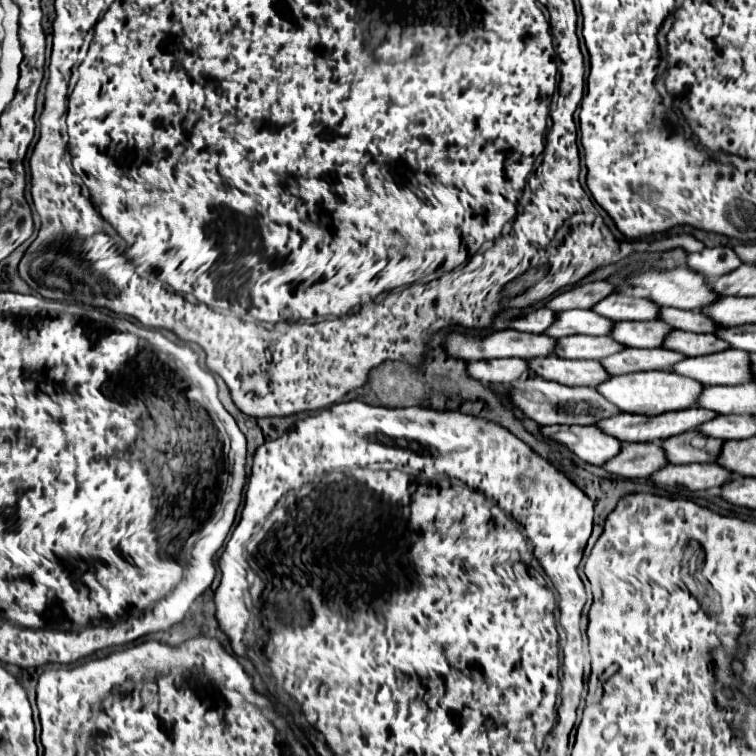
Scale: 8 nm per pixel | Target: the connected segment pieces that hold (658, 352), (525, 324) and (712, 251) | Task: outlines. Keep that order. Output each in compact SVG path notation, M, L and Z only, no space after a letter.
M623 348L601 360L601 366L607 374L627 374L635 370L665 370L671 362L685 358L683 354L675 354L673 350L663 348Z
M535 308L531 310L527 316L517 316L517 318L511 318L509 320L509 326L513 330L519 330L519 332L533 332L533 334L541 334L549 324L551 324L551 318L555 316L555 312L547 310L547 308Z
M727 246L703 248L701 252L687 254L687 268L703 274L705 278L717 278L719 274L727 274L727 270L735 270L737 266L741 266L741 260Z

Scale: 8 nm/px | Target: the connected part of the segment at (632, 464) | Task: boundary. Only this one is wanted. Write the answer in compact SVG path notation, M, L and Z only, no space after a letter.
M623 441L621 451L615 458L607 460L601 468L619 478L647 478L651 470L659 470L659 466L667 464L663 458L663 450L659 442L643 442L643 444L633 444L633 442Z

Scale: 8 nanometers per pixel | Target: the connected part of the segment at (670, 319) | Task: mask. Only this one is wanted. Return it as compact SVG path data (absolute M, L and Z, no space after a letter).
M659 308L659 320L675 326L677 330L685 332L709 332L715 330L715 322L707 322L699 312L687 312L687 310L675 310L675 308Z

